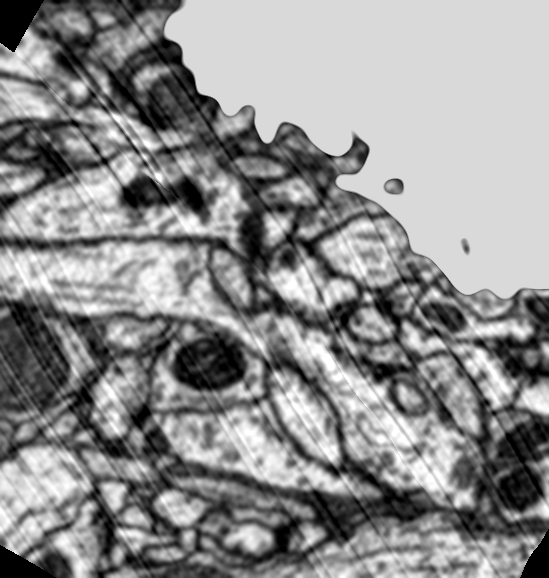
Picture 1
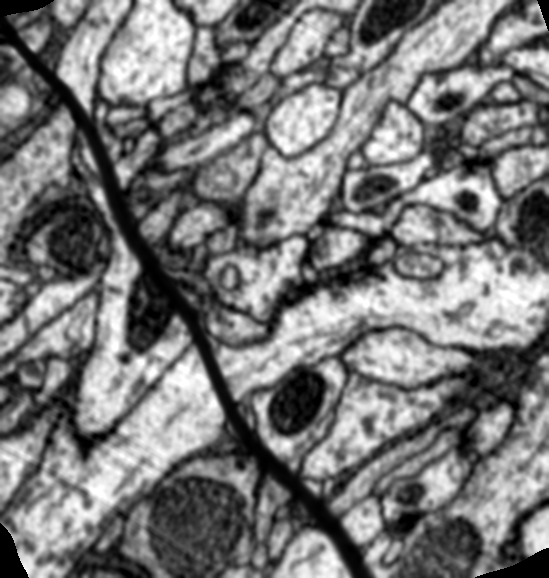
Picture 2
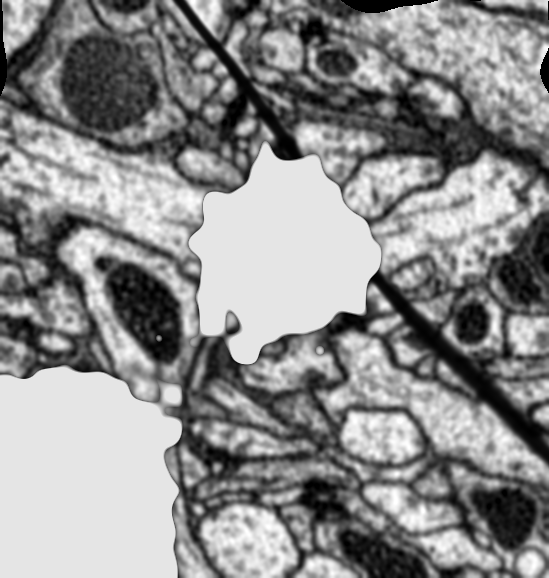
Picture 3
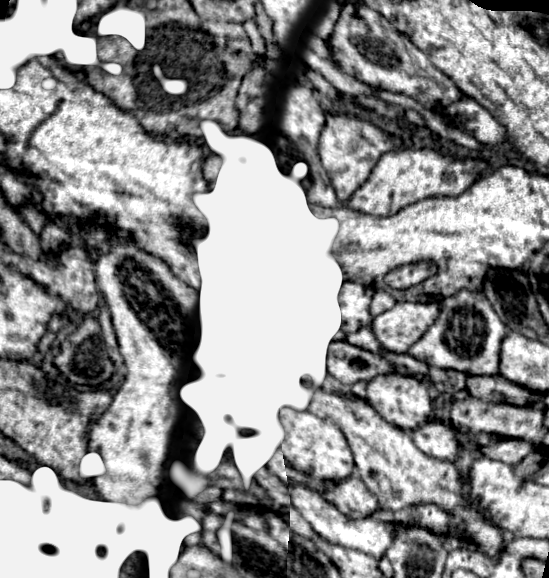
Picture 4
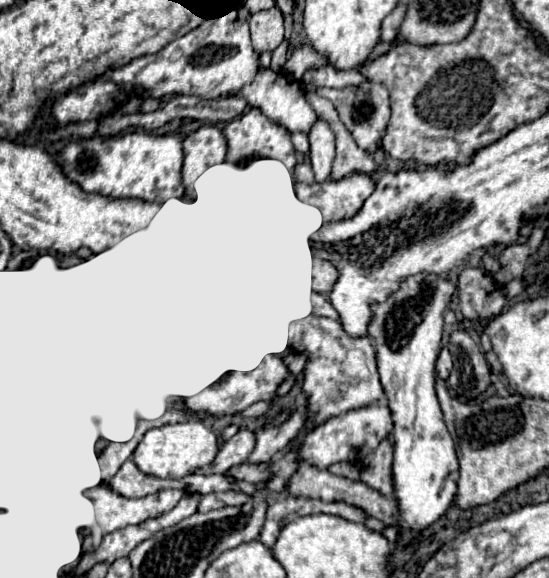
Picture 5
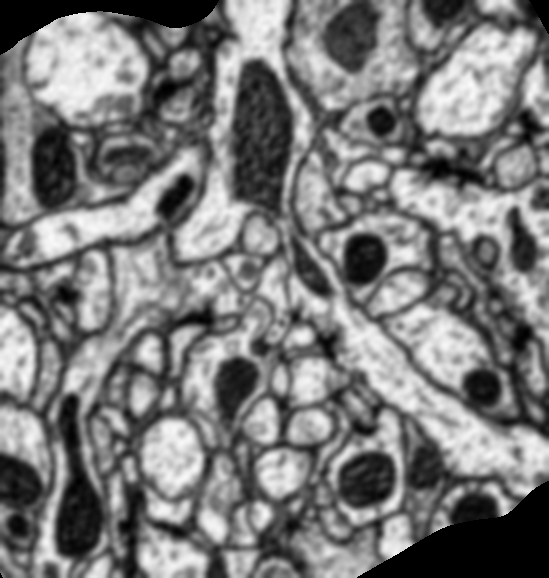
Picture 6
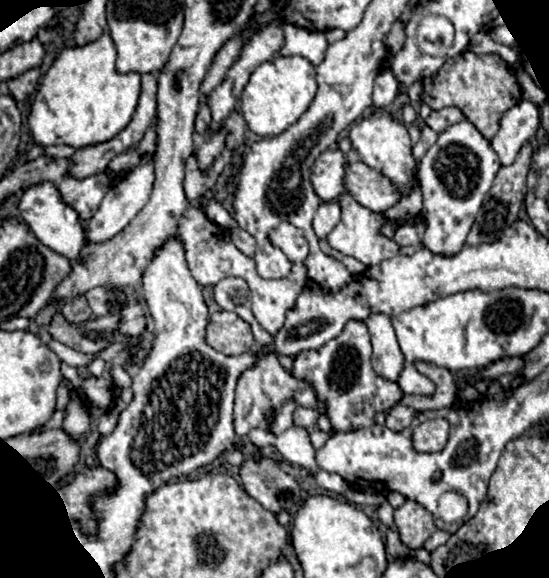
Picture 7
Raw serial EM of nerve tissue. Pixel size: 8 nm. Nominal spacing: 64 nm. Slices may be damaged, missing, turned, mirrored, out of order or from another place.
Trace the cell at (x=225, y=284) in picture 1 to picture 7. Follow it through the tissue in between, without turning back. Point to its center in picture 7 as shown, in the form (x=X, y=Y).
(x=226, y=332)

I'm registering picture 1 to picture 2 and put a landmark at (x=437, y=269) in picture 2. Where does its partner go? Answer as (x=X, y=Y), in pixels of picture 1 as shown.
(x=413, y=412)

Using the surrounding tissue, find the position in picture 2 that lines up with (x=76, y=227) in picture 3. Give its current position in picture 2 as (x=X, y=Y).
(x=115, y=402)

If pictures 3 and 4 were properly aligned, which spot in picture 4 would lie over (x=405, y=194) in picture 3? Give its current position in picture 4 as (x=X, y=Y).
(x=421, y=198)

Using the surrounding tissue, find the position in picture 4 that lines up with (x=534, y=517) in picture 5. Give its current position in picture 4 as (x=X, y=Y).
(x=0, y=466)

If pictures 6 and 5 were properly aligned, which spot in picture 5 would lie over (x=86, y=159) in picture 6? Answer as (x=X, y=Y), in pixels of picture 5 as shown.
(x=478, y=392)

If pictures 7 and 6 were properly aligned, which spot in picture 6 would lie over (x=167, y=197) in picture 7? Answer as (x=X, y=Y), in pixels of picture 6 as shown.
(x=130, y=312)

